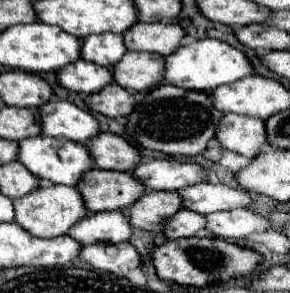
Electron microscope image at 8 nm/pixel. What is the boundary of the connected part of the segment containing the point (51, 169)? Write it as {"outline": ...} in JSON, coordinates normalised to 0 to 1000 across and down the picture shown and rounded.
{"outline":[[[159,461],[97,468],[97,474],[69,481],[62,549],[83,556],[83,570],[97,584],[124,590],[124,604],[166,611],[179,625],[214,625],[214,631],[269,631],[283,597],[324,570],[324,543],[317,543],[317,529],[310,529],[310,515],[297,509],[290,488],[159,468]]]}

